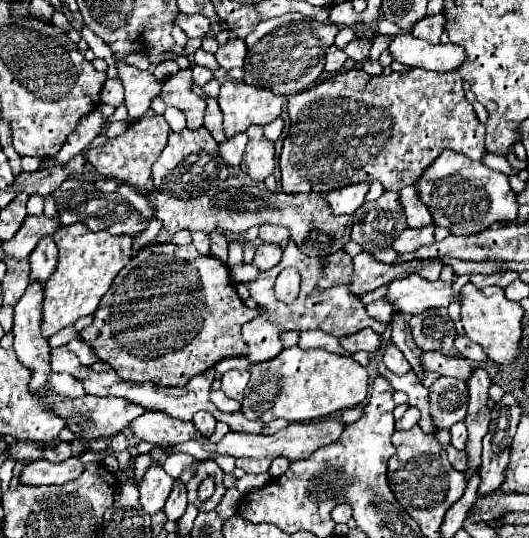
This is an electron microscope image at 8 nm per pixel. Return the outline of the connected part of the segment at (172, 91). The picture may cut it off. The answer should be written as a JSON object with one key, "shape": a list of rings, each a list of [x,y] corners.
{"shape":[[[180,69],[174,77],[168,77],[160,97],[166,105],[174,105],[184,111],[190,129],[202,127],[206,101],[192,91],[192,69]]]}

